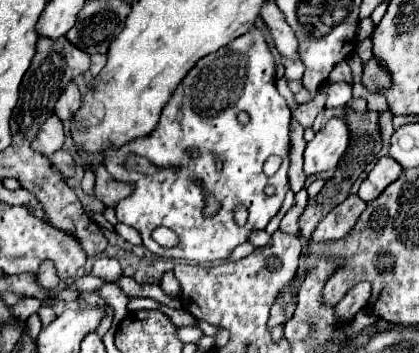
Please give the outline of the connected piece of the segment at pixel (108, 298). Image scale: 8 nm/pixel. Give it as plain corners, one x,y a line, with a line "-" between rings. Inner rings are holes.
103,284
103,286
97,290
97,294
99,294
99,298
101,298
105,304
109,304
109,306
115,310
113,326
119,326
121,320
125,318
125,314
127,314
127,300
129,300
129,296
127,296
123,290
119,290
117,284

